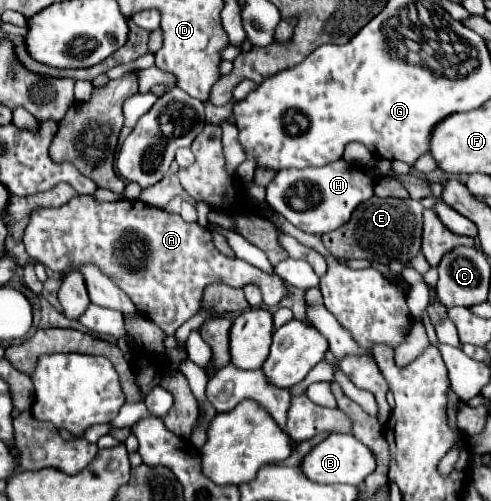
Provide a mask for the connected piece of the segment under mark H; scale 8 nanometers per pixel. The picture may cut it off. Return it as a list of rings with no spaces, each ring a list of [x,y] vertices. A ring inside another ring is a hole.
[[[343,158],[321,168],[287,168],[275,174],[267,186],[267,204],[281,212],[293,226],[309,234],[327,234],[341,228],[353,214],[353,210],[369,200],[375,192],[375,178],[357,164],[349,164]],[[305,190],[305,196],[301,196]]]

